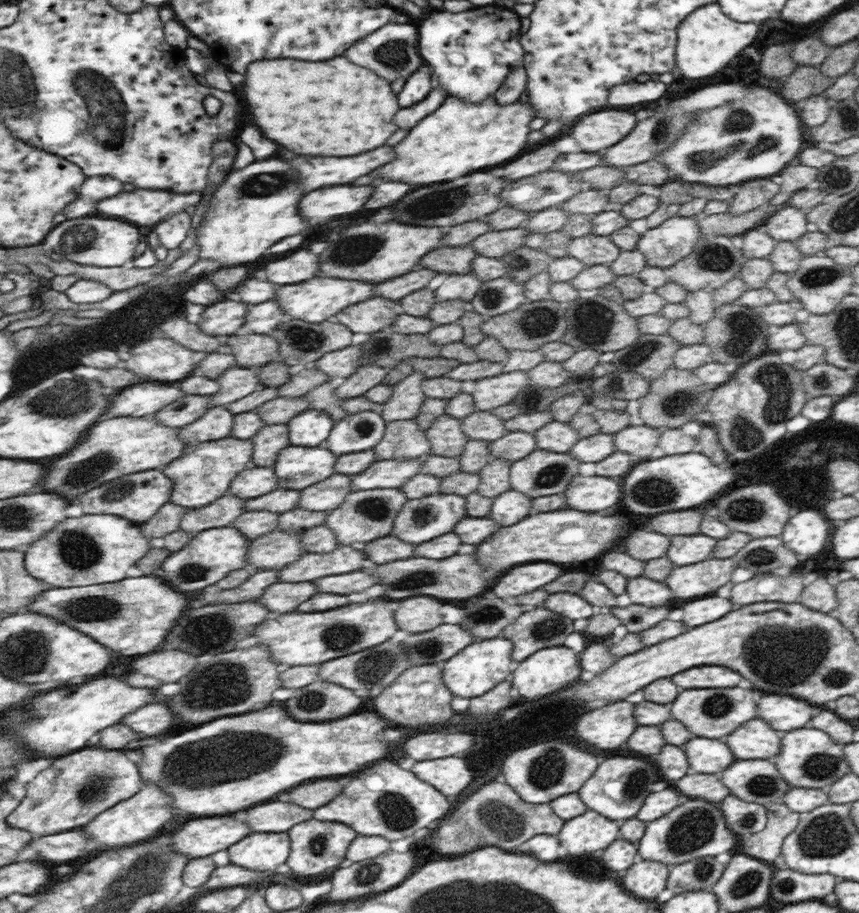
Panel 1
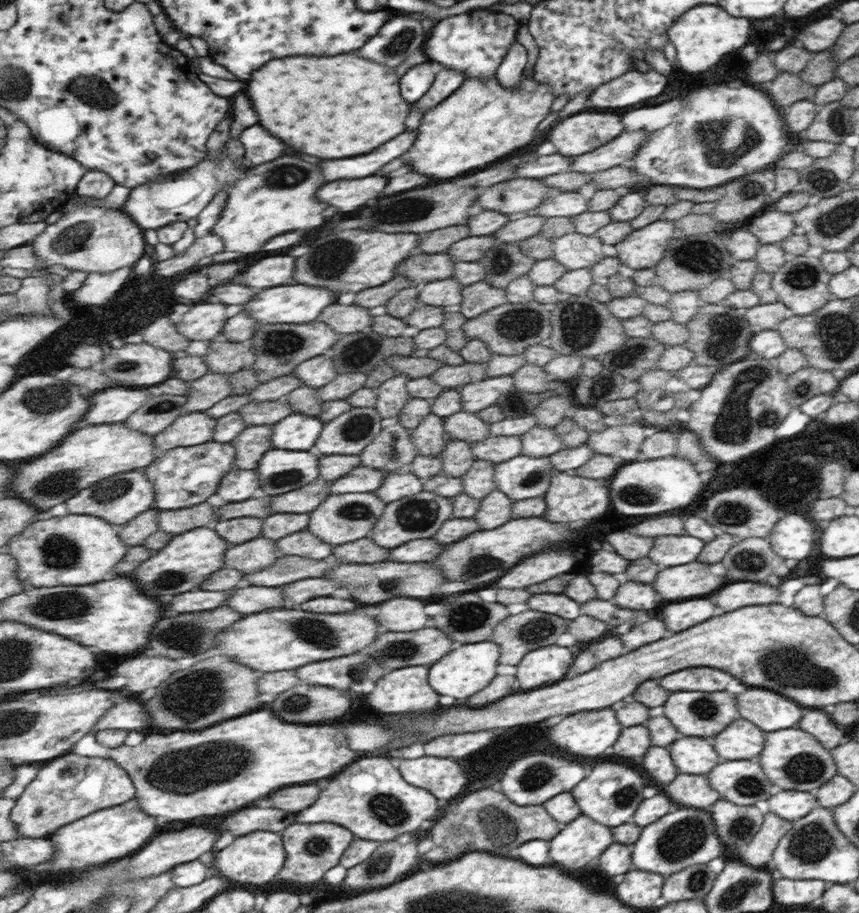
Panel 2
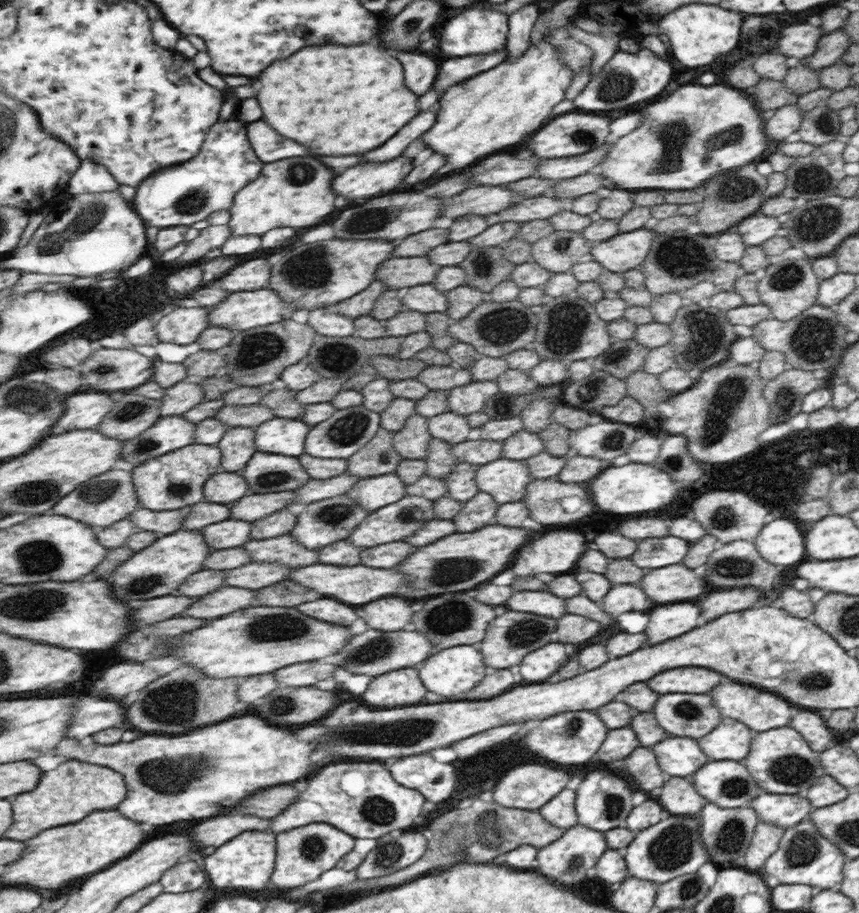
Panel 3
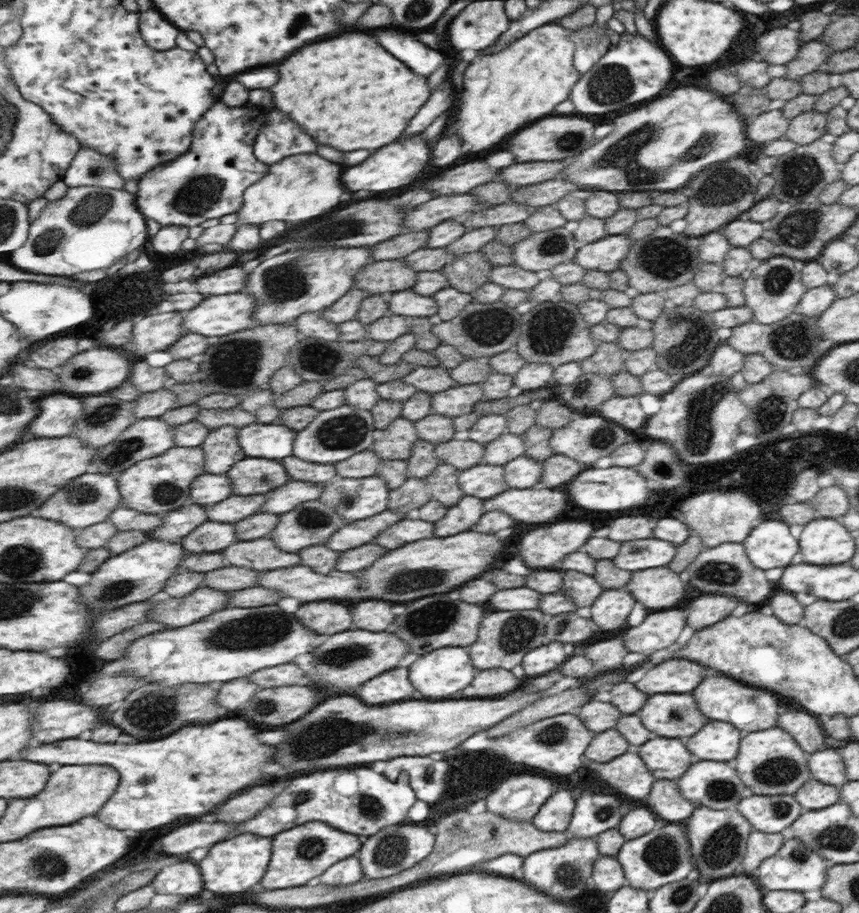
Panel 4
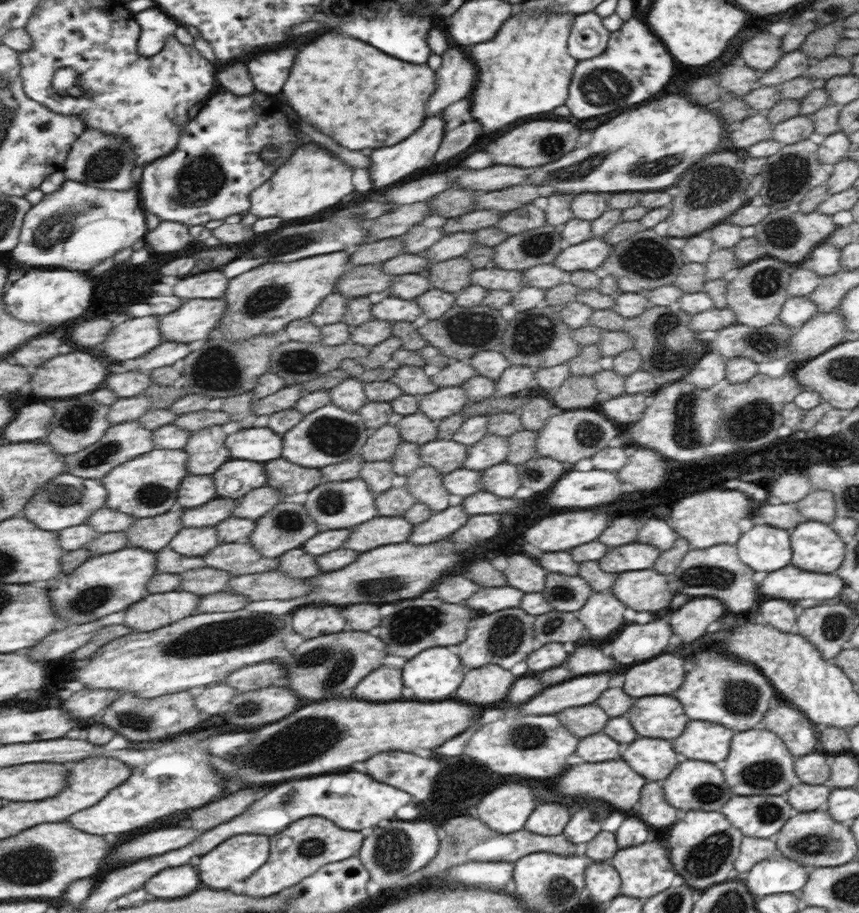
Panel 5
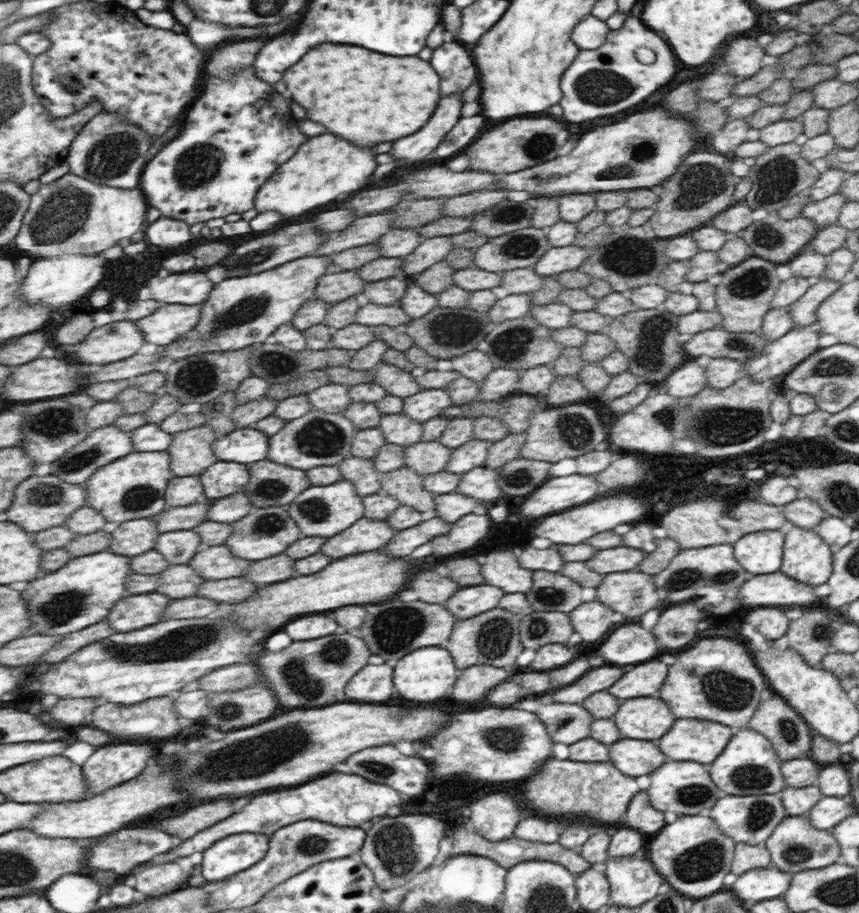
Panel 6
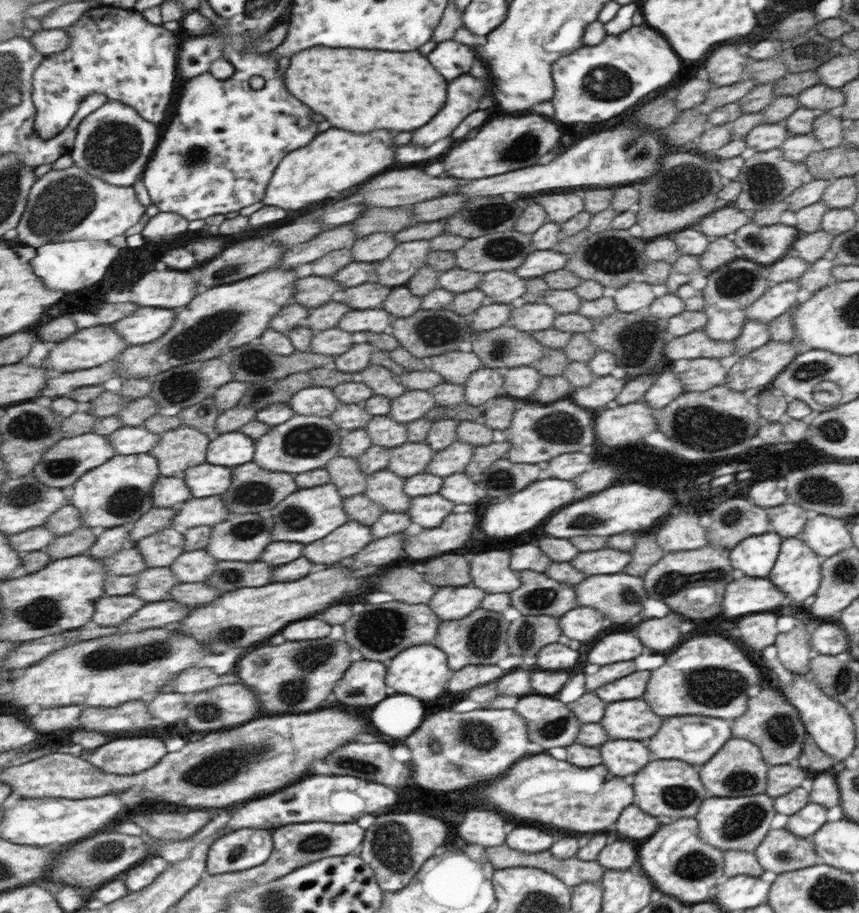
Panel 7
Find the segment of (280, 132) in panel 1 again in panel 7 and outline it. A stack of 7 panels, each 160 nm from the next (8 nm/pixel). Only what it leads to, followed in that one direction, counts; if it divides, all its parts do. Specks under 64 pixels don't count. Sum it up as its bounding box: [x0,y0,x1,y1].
[287,48,449,132]

